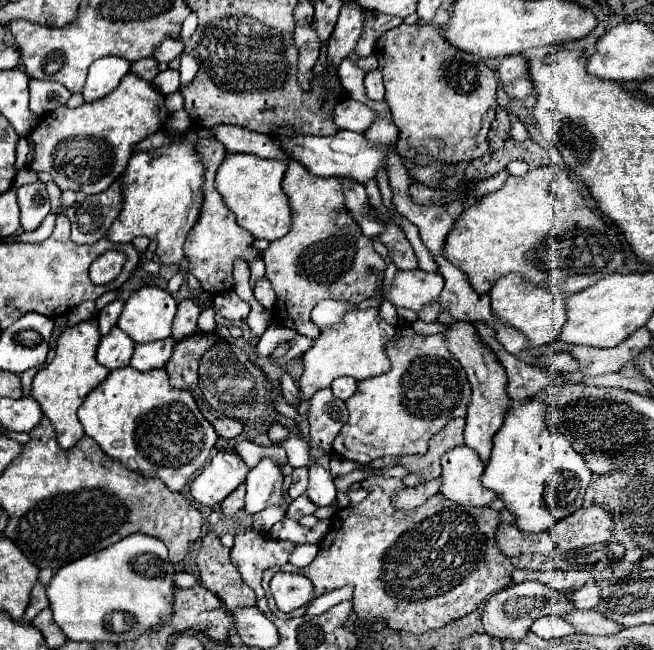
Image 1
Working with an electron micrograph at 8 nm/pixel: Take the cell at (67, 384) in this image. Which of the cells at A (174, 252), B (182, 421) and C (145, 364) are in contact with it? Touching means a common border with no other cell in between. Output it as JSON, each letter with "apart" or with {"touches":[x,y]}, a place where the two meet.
{"A":"apart","B":{"touches":[83,402]},"C":"apart"}

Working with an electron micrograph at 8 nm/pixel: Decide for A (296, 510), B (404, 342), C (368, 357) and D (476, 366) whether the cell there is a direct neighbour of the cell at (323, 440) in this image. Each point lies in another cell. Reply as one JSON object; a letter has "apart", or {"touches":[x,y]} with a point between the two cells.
{"A":"apart","B":{"touches":[342,427]},"C":{"touches":[319,389]},"D":"apart"}

